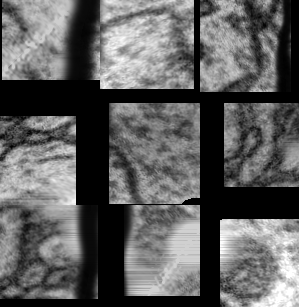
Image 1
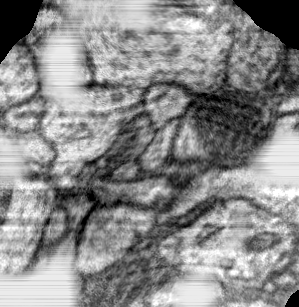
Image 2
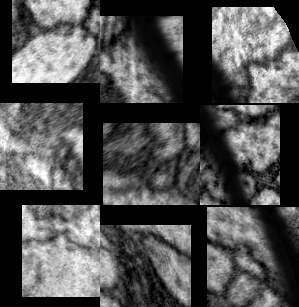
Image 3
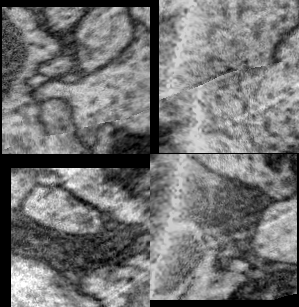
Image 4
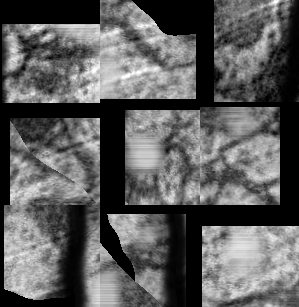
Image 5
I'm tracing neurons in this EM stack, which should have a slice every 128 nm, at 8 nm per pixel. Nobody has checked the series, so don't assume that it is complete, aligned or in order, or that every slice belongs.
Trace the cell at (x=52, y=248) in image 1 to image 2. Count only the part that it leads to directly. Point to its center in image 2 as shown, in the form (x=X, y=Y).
(x=156, y=152)

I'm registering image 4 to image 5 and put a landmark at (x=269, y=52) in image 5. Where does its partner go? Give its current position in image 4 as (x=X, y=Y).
(x=119, y=268)

